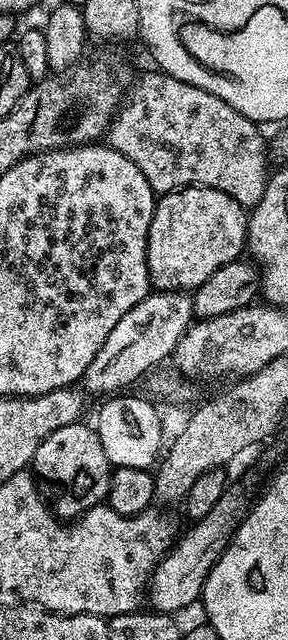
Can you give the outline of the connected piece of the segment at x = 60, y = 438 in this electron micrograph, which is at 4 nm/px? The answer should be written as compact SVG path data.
M84 422L62 426L58 430L54 430L40 444L30 468L41 481L43 481L42 479L49 480L50 483L65 488L84 510L105 503L114 471L113 465L108 463L106 452L102 450L95 427L88 425L87 428Z

